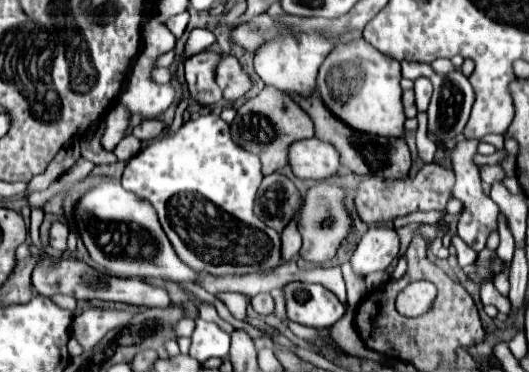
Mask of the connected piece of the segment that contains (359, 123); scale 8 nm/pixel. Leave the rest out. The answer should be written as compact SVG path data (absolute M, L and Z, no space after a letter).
M357 41L349 47L339 47L319 67L317 89L325 105L343 119L349 127L371 135L401 137L405 133L403 105L401 105L401 67L399 61L379 53L373 45Z

